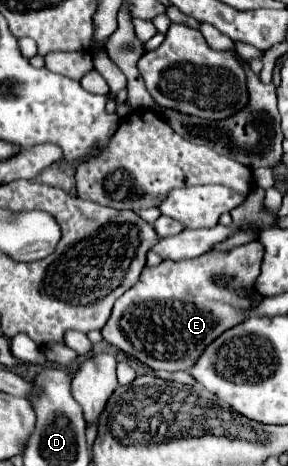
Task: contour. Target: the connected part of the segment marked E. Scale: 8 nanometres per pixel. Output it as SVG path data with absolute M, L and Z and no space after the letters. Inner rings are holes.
M251 241L239 247L233 247L225 253L207 253L197 259L183 259L183 261L161 261L157 267L143 269L139 281L127 289L113 305L113 313L107 321L107 325L101 329L101 335L107 343L119 347L127 355L133 355L135 359L143 361L151 369L157 371L187 371L195 359L201 355L201 351L223 331L231 329L231 325L237 325L247 319L249 307L255 305L251 297L243 293L241 287L253 289L255 279L259 275L263 259L263 245L259 241ZM215 273L223 273L229 281L229 287L217 287L211 277Z

